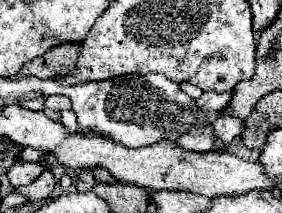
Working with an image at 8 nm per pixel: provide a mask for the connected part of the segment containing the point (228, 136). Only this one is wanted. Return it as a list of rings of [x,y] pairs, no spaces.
[[[220,114],[216,120],[214,120],[214,130],[218,134],[218,140],[220,144],[228,144],[232,142],[236,136],[242,134],[244,130],[244,120],[236,118],[236,116],[230,116],[230,114]]]

